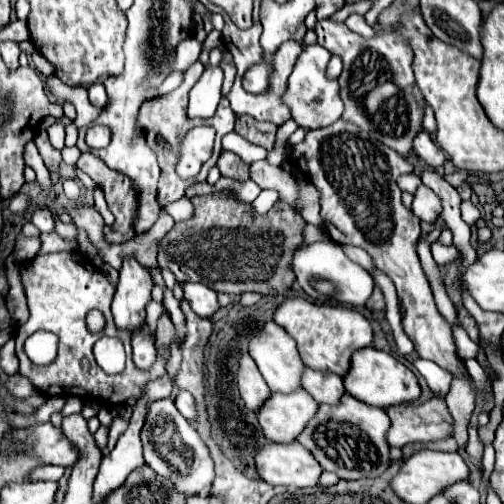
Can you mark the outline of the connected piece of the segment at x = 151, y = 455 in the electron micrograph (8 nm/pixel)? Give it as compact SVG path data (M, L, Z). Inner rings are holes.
M170 397L154 401L150 405L142 427L142 445L146 465L154 469L160 477L170 479L174 489L186 495L186 499L210 493L210 485L214 481L214 465L208 447L202 443L196 429L182 417Z

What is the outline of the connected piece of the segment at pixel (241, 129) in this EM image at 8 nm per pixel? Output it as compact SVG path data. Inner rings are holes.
M238 117L234 131L254 145L262 145L266 149L274 147L276 125L272 125L272 123L260 123L252 117Z

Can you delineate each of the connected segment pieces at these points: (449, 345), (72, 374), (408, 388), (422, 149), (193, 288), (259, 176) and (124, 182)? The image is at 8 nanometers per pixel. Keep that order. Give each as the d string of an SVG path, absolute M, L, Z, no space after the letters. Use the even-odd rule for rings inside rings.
M338 119L324 129L308 131L302 143L288 147L288 157L294 165L304 163L308 179L318 189L320 215L330 239L340 245L362 247L372 257L376 269L386 273L396 285L402 325L418 355L438 363L450 373L462 373L464 363L454 353L450 323L440 315L434 303L430 283L416 253L420 221L400 201L398 177L412 173L414 165L388 145L370 137L370 133L362 131L352 121L344 119Z
M70 251L70 253L46 253L34 257L30 263L24 263L24 269L20 269L20 279L22 287L28 299L28 311L30 317L26 323L22 323L14 331L16 339L16 357L20 361L18 373L30 379L30 383L44 395L44 397L92 397L98 399L98 403L104 405L122 405L126 403L128 397L140 397L142 389L148 381L160 377L164 373L164 361L158 355L156 365L150 371L138 371L132 363L131 357L131 332L128 330L116 329L112 313L110 313L110 303L114 295L114 287L108 283L106 275L92 265L88 257L80 251ZM90 309L100 309L106 317L106 329L98 335L92 335L86 327L86 313ZM44 329L52 331L58 335L58 355L52 363L48 365L34 365L28 363L28 357L24 355L24 341L28 335L34 331ZM100 337L117 337L124 345L126 352L126 366L122 373L118 375L106 375L94 361L92 347Z
M362 347L352 355L352 365L348 369L348 373L342 377L344 379L344 387L346 391L368 403L374 407L390 407L390 405L398 405L398 403L410 403L420 395L420 385L416 375L402 365L400 361L396 361L392 355L388 355L386 351L378 351L374 347Z
M420 131L414 139L414 153L428 165L428 167L440 167L446 161L444 151L430 139L426 131Z
M184 281L182 283L184 289L184 299L190 303L190 307L204 319L208 319L214 311L218 311L218 301L216 301L216 291L212 291L206 285L200 283L192 283L192 281Z
M256 161L256 163L250 165L250 179L260 189L278 191L280 193L280 201L288 203L296 213L300 211L300 207L298 207L300 187L298 187L298 181L294 179L292 173L284 171L282 167L272 167L266 161Z
M82 153L76 167L84 173L88 173L98 187L102 187L108 207L116 217L116 223L112 227L104 229L104 239L108 243L124 243L136 235L134 231L134 219L136 211L140 207L138 193L132 185L132 181L104 165L94 153Z

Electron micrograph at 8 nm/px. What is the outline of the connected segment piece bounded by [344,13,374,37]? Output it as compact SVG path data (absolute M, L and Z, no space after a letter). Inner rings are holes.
M350 15L346 21L344 21L352 31L356 31L358 35L362 35L362 37L372 37L374 35L374 29L366 23L366 19L362 17L362 15Z

